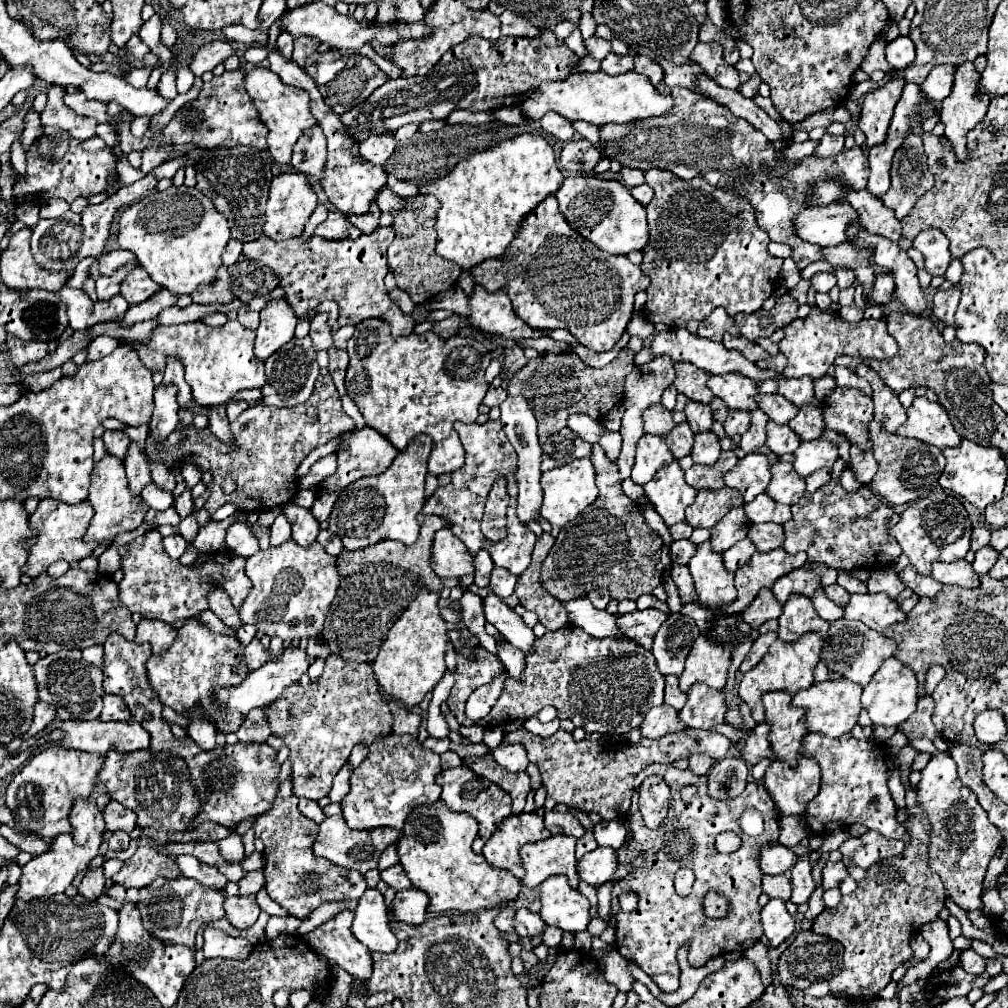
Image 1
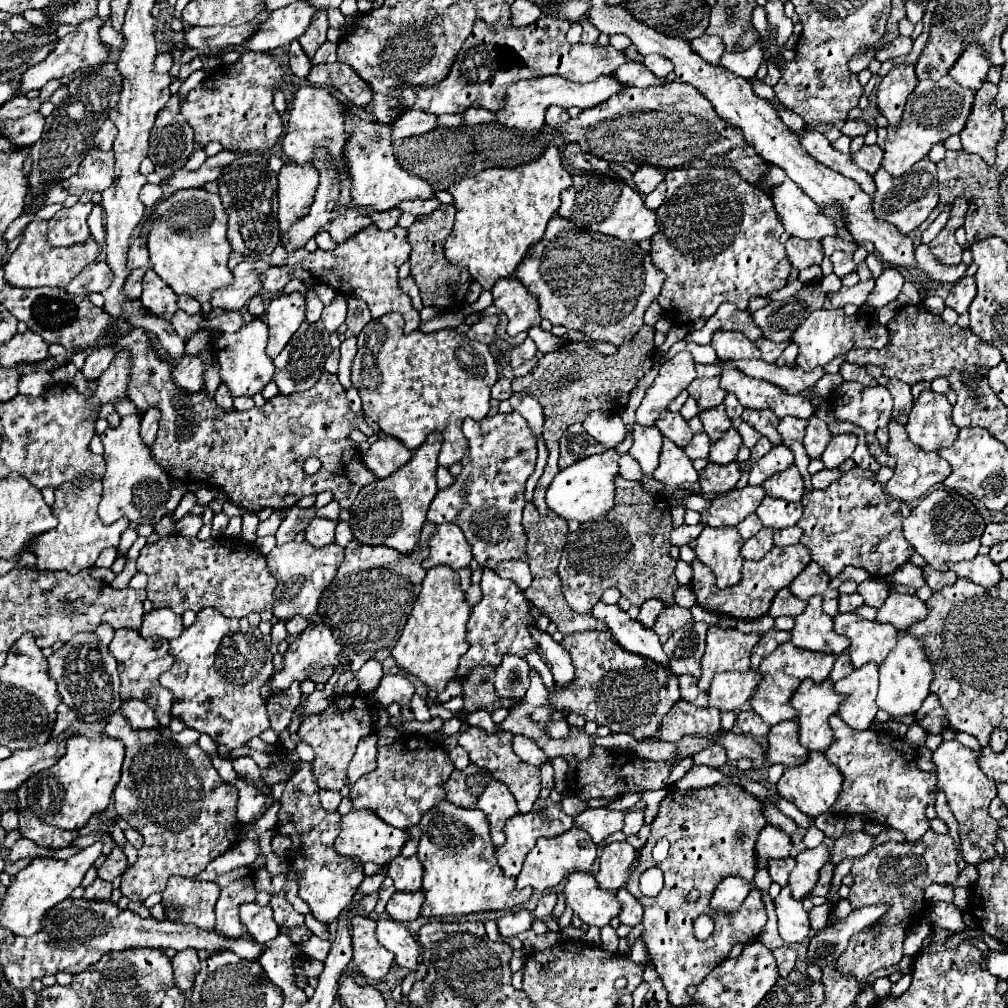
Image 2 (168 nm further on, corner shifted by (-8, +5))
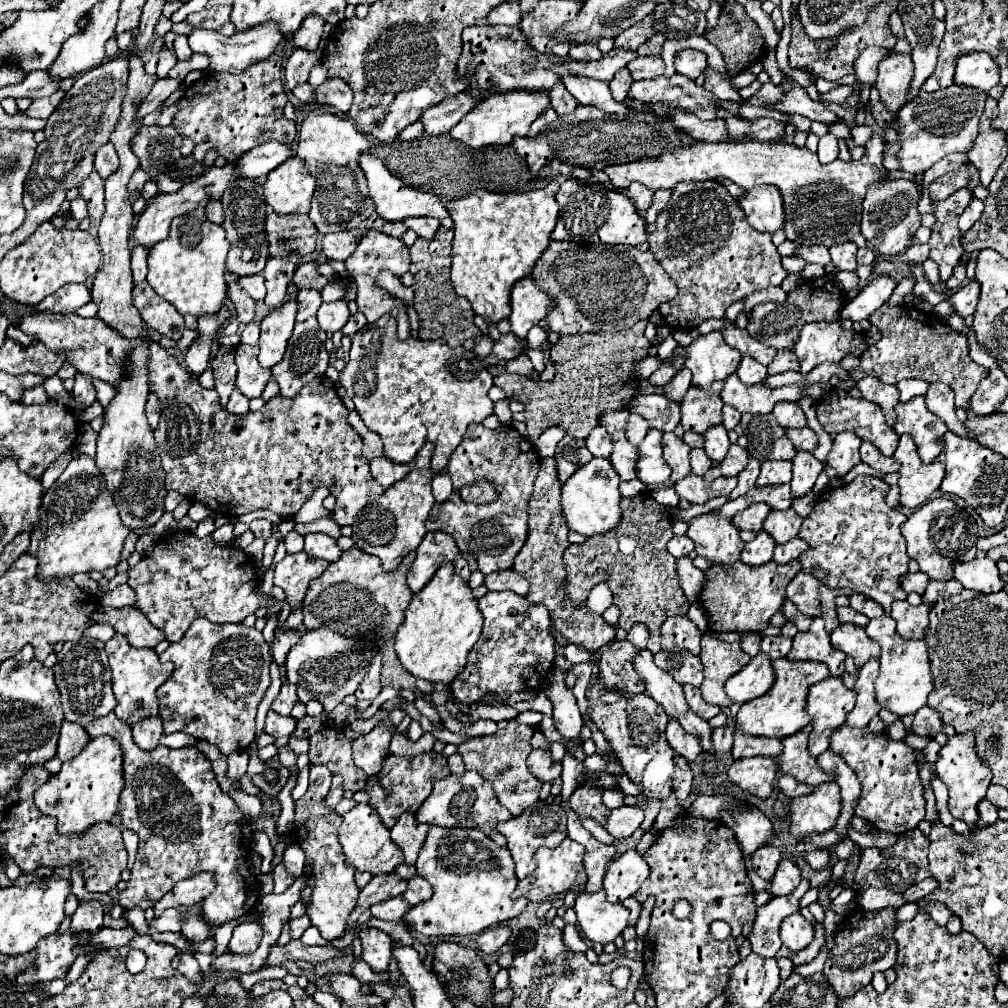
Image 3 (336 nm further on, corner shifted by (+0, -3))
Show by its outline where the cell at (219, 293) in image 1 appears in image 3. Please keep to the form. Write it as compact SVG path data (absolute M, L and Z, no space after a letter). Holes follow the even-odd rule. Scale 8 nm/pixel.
M261 274L241 278L241 288L243 288L253 300L263 300L263 298L265 298L265 278L263 278Z

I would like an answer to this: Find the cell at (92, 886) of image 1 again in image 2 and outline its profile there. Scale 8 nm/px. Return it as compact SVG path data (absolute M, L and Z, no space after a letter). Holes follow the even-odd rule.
M97 878L91 886L85 888L83 898L87 898L87 900L109 900L111 898L111 890L113 890L111 882L105 882L105 880Z

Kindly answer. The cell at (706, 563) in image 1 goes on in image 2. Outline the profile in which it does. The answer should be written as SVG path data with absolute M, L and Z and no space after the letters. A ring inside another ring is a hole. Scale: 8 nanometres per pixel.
M705 526L699 534L695 554L715 574L717 588L729 588L739 584L743 564L743 556L739 554L741 546L743 540L733 526Z

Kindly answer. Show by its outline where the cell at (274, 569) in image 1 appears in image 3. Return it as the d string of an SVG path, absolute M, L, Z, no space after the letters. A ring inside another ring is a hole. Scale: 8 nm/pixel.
M305 552L287 554L275 566L275 586L283 588L291 608L301 608L301 602L305 598L311 580L319 578L327 566L329 566L327 560L311 558Z

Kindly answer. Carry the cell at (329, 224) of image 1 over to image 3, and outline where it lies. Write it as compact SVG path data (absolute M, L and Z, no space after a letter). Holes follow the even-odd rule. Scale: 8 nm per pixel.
M347 230L323 236L323 254L329 260L341 260L341 262L345 262L355 252L355 246L357 246L357 240Z

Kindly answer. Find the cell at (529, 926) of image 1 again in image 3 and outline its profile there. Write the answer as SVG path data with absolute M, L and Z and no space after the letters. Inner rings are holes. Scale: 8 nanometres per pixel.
M501 924L501 926L493 926L487 932L481 932L477 938L477 948L483 954L495 954L501 950L501 946L509 940L511 936L511 928Z

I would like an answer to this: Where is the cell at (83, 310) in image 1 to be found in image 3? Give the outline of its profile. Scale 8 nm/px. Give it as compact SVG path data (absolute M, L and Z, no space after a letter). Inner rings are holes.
M133 248L133 258L131 258L131 268L133 268L133 280L139 284L147 276L147 254L149 248Z

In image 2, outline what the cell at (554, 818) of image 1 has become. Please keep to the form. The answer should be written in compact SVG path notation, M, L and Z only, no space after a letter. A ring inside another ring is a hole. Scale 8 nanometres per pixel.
M587 808L573 818L573 826L587 830L595 844L603 842L611 832L621 830L625 814L621 810L605 810L605 808Z

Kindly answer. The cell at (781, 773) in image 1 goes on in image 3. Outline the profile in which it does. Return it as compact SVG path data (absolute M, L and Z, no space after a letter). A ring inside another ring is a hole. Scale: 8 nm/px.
M835 782L821 784L809 796L791 800L789 832L797 840L806 834L825 834L835 828L835 818L841 812L841 792Z

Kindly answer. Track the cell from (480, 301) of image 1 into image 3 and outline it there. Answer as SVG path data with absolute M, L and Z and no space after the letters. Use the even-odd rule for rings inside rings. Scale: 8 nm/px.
M523 278L511 292L511 308L511 330L523 340L527 332L555 308L555 298L537 288L533 278Z

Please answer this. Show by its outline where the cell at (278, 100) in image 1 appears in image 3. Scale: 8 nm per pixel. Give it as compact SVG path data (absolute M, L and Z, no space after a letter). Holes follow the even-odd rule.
M313 110L305 116L299 128L297 156L305 160L307 170L317 178L317 190L311 200L309 218L321 234L359 230L357 226L361 226L375 212L375 204L371 204L371 198L367 196L367 180L359 168L357 156L363 152L371 154L371 146L351 120L325 114L321 110Z

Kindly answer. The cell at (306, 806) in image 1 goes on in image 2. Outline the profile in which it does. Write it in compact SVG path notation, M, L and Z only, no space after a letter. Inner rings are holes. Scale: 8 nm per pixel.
M321 790L319 792L319 802L321 802L321 808L327 810L327 812L335 812L339 802L341 802L341 794L339 792L327 792L327 790Z

